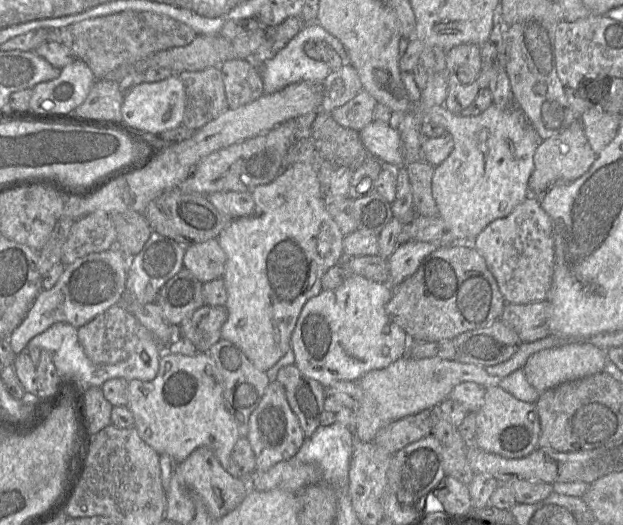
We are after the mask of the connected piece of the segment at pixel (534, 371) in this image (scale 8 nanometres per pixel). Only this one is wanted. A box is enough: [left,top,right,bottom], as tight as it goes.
[522,341,607,393]

